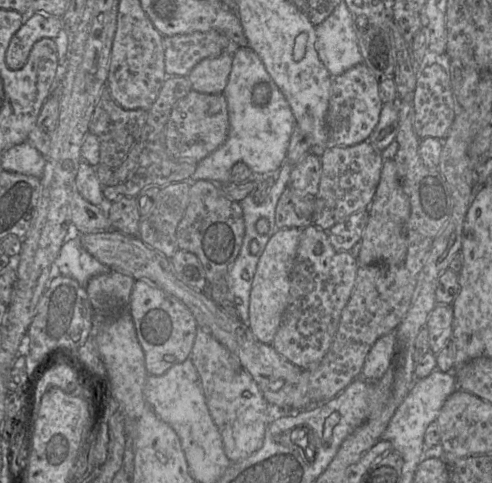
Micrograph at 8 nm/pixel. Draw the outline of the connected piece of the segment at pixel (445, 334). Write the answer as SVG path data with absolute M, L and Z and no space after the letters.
M437 304L431 311L426 323L429 335L429 351L437 354L451 338L453 315L452 304Z

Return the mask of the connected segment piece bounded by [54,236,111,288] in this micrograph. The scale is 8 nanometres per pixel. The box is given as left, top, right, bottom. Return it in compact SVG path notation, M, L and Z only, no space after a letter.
M80 236L63 243L54 262L54 276L73 278L84 288L92 277L109 271L108 266L100 263L83 248Z

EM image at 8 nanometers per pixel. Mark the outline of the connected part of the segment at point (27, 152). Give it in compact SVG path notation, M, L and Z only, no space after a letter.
M26 141L4 151L1 163L3 170L41 178L45 157Z

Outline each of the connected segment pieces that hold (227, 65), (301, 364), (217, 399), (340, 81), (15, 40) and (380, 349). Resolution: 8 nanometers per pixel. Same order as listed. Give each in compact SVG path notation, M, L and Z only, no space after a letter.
M234 51L199 62L187 76L192 90L205 94L223 94L232 69Z
M314 224L302 229L290 274L288 306L271 344L280 355L303 370L319 365L338 330L342 310L354 288L358 266L350 252L334 249L327 231Z
M199 326L190 358L201 379L208 409L221 434L226 456L231 463L245 459L263 445L268 423L288 413L270 405L239 359Z
M358 64L343 74L332 77L329 107L326 116L329 144L349 147L368 141L377 126L383 102L380 99L380 81L364 64Z
M30 12L13 35L5 54L7 66L12 70L21 69L35 42L47 37L54 39L62 29L61 17L41 12Z
M391 331L373 344L366 356L361 378L366 381L376 381L386 373L393 357L395 338L396 331Z

